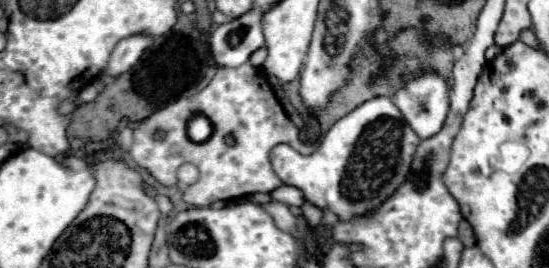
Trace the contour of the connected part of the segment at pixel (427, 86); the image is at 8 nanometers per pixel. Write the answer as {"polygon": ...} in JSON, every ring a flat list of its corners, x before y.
{"polygon":[[425,72,409,80,405,88,395,94,393,102,415,134,425,140,435,136,445,122,449,112,449,88,437,74]]}

